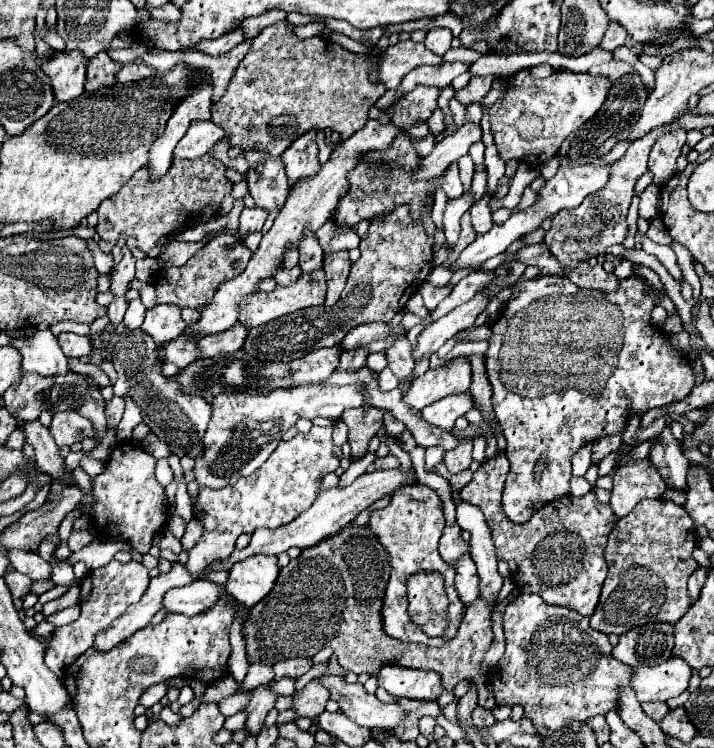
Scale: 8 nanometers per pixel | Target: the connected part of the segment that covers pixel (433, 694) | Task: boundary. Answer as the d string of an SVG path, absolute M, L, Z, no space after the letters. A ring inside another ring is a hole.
M383 667L377 675L379 687L383 687L393 697L411 697L435 701L443 687L439 685L439 675L433 671L415 671L407 667Z

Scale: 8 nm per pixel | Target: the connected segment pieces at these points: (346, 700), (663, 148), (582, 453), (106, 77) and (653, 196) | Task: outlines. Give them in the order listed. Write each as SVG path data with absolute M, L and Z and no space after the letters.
M323 675L321 679L331 691L331 699L339 703L339 711L355 725L365 729L393 729L403 721L403 709L397 703L381 703L375 695L369 695L361 683L349 685L343 677L335 675Z
M673 129L671 133L665 133L655 141L649 153L649 169L655 175L655 185L663 187L671 175L677 173L677 157L681 155L681 147L685 145L685 129Z
M587 443L575 453L575 457L573 457L573 475L575 477L583 477L587 473L587 469L591 465L591 447L593 447L593 443Z
M105 51L87 61L87 77L85 91L97 91L99 87L109 87L115 83L115 71L119 71L119 63L111 61Z
M649 185L639 201L639 215L643 219L651 219L659 213L659 189L655 185Z

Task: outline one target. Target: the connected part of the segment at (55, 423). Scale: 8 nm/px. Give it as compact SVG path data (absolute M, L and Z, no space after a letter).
M55 413L49 425L49 431L59 447L73 445L83 441L85 437L95 437L93 423L79 413Z

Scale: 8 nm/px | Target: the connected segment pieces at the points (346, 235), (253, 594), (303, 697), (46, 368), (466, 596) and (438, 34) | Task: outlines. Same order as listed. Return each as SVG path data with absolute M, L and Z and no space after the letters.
M329 217L327 223L315 235L325 251L355 249L359 245L359 235L355 233L355 229L353 227L339 227L333 217Z
M251 555L235 563L229 571L225 591L245 607L253 607L267 595L279 577L275 555Z
M313 679L309 681L301 691L293 693L293 705L291 709L297 713L297 717L319 717L329 701L329 691L321 685L321 681Z
M49 329L35 331L29 339L11 339L9 345L21 353L23 371L43 377L65 375L69 371L67 357L59 351L57 337Z
M465 553L457 559L455 571L457 571L455 587L457 587L459 599L465 605L471 605L479 597L479 577L477 577L477 567L469 553Z
M433 29L427 33L423 45L441 57L451 47L451 39L453 39L453 35L449 29Z

